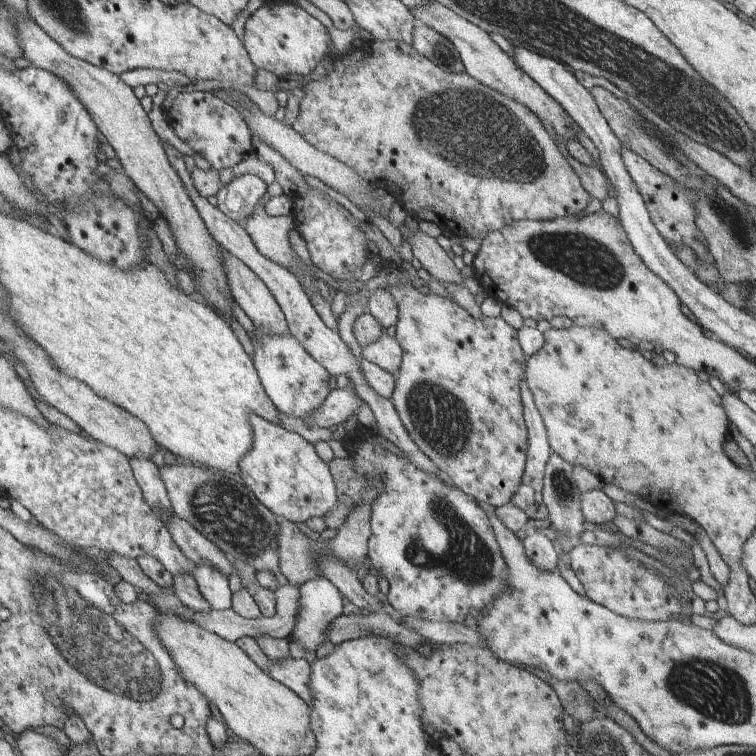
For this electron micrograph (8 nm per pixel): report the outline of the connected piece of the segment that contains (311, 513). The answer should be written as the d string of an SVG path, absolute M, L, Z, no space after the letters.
M251 415L249 422L253 426L253 448L241 459L239 476L255 499L278 519L287 519L292 523L306 523L313 517L324 518L332 508L336 509L336 482L332 480L333 474L330 474L328 466L316 454L315 446L308 444L302 436L266 421L264 417Z

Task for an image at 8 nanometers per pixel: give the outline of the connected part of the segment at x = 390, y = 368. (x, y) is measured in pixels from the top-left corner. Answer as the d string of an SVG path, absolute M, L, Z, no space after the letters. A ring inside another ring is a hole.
M382 334L379 340L362 347L362 358L380 365L382 369L394 375L401 368L401 360L404 358L404 350L396 338L388 334Z

